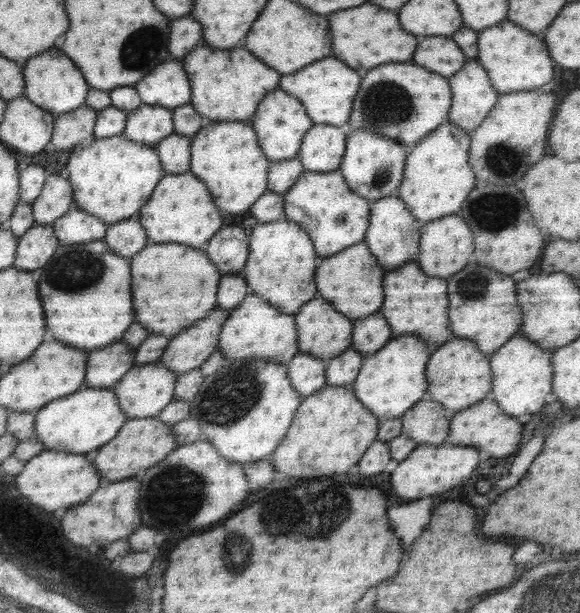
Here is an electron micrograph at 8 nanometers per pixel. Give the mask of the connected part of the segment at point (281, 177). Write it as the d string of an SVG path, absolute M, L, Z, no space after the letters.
M296 157L279 162L271 162L268 170L267 192L284 196L294 183L305 172L300 160Z

